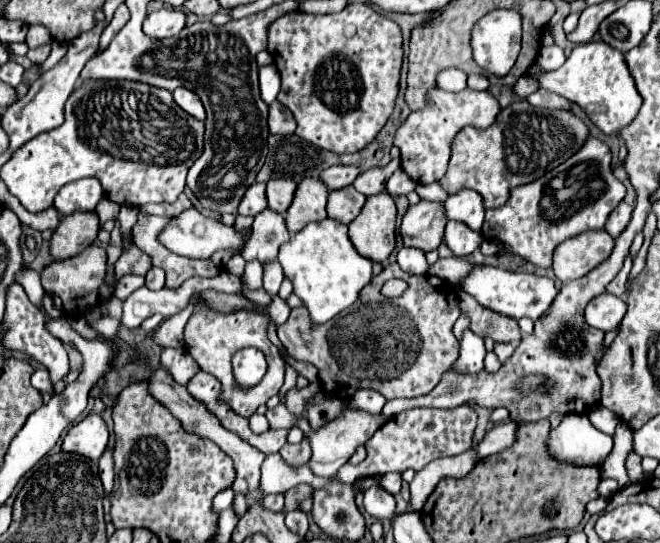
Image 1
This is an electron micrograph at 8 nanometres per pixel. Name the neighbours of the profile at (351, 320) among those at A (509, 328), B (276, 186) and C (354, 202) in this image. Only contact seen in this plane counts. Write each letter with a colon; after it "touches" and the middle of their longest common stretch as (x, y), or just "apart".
A: touches (458, 303)
B: apart
C: apart

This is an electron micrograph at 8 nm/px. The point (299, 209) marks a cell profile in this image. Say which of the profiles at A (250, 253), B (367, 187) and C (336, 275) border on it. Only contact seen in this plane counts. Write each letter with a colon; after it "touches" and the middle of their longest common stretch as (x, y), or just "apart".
A: touches (286, 225)
B: apart
C: touches (309, 224)

